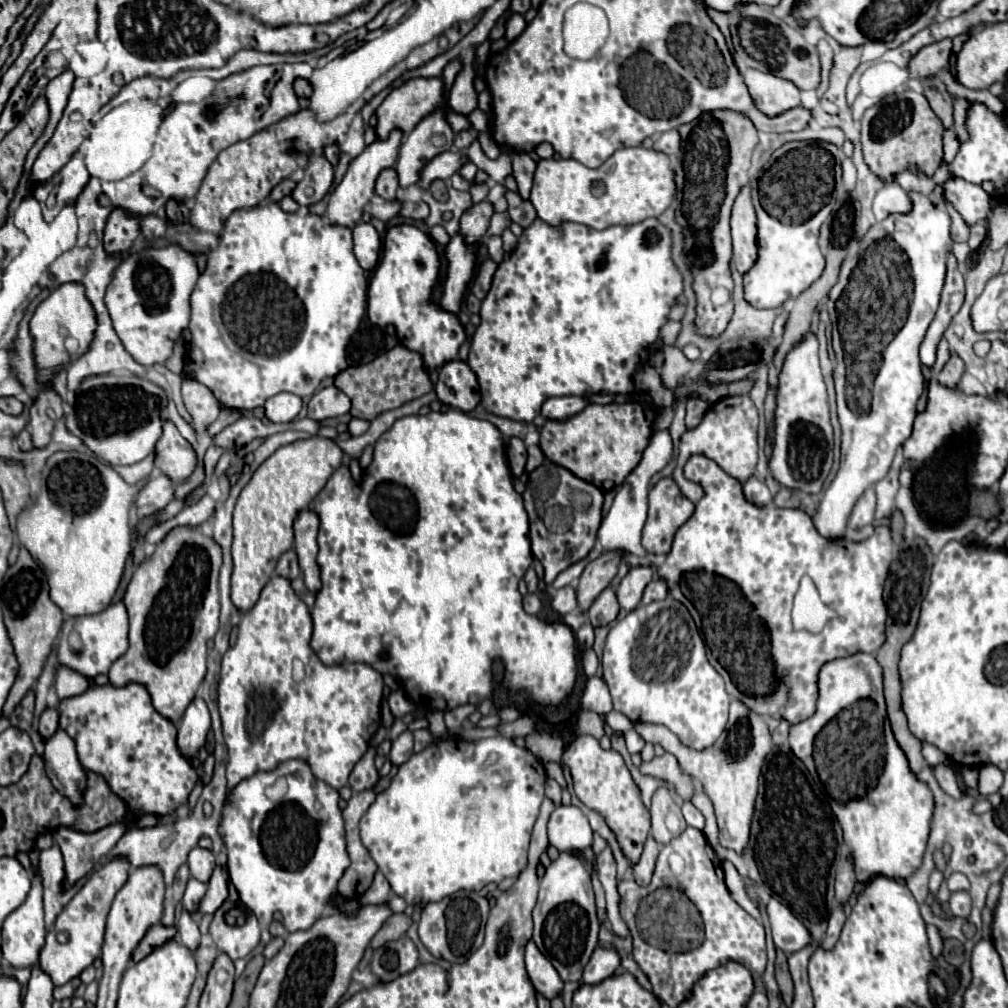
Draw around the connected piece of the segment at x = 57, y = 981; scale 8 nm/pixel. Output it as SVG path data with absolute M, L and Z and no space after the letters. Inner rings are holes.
M116 858L102 864L88 876L80 892L66 904L62 914L56 918L54 928L46 934L46 944L40 950L40 960L38 960L38 966L52 978L54 986L62 986L72 978L80 976L80 972L100 956L106 916L110 912L116 892L124 886L128 878L128 868L130 866L124 858Z

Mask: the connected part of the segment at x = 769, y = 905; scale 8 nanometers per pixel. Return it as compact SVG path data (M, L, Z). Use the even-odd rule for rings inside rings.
M771 897L768 902L762 902L762 906L768 912L776 948L790 954L790 952L798 952L810 942L810 934L806 926L792 914L786 904L778 901L777 897Z

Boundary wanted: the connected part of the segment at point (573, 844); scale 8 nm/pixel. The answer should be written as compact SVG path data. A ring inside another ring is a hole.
M558 804L548 822L548 838L560 852L570 852L570 848L592 848L594 832L580 808Z

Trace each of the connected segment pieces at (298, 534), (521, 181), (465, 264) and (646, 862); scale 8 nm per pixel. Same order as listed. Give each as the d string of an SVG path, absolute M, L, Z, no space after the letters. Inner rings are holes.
M310 508L302 510L294 520L294 546L300 560L300 570L304 572L304 582L312 592L318 592L322 586L320 566L316 562L318 528L320 528L320 518Z
M512 152L512 166L514 166L514 178L518 182L518 192L520 192L522 200L528 200L536 162L526 152Z
M460 234L452 236L450 244L446 246L448 276L446 276L446 282L444 282L444 296L440 300L440 306L448 312L460 310L462 294L466 290L466 284L472 278L474 250L476 250L476 246L468 246Z
M648 836L640 860L638 860L636 864L632 864L632 868L630 868L632 878L634 878L636 882L650 882L652 872L654 872L656 856L658 856L658 844L656 844L656 840L654 840L652 836Z

